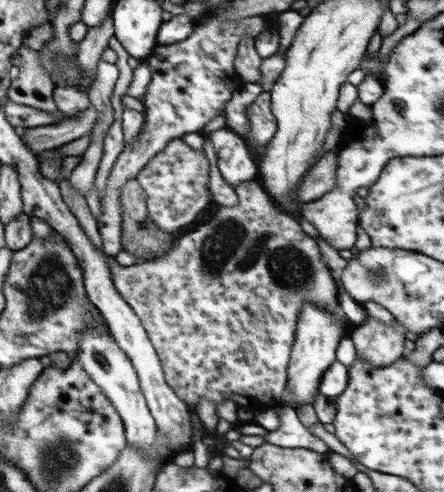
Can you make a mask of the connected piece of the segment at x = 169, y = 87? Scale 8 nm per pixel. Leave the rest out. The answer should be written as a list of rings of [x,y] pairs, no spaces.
[[[252,16],[236,22],[211,18],[205,24],[195,25],[192,34],[173,45],[158,46],[145,60],[151,70],[151,81],[142,95],[146,125],[138,139],[118,155],[107,178],[106,190],[101,198],[101,214],[97,227],[101,234],[101,249],[115,257],[122,252],[123,204],[121,193],[129,180],[136,179],[149,161],[165,150],[174,139],[189,133],[202,133],[204,126],[225,109],[236,87],[233,62],[240,52],[241,40],[250,35],[253,39],[264,29],[272,29],[274,19]]]

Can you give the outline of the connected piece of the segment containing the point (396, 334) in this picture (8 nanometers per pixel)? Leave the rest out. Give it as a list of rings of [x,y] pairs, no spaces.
[[[368,314],[364,323],[352,327],[348,335],[354,341],[357,358],[379,368],[403,357],[406,331],[397,320],[392,326],[386,326]]]

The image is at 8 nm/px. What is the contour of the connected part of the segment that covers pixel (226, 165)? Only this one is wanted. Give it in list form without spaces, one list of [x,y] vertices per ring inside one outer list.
[[[227,127],[218,129],[208,136],[216,151],[219,171],[234,190],[241,182],[258,178],[256,154],[244,138]]]

